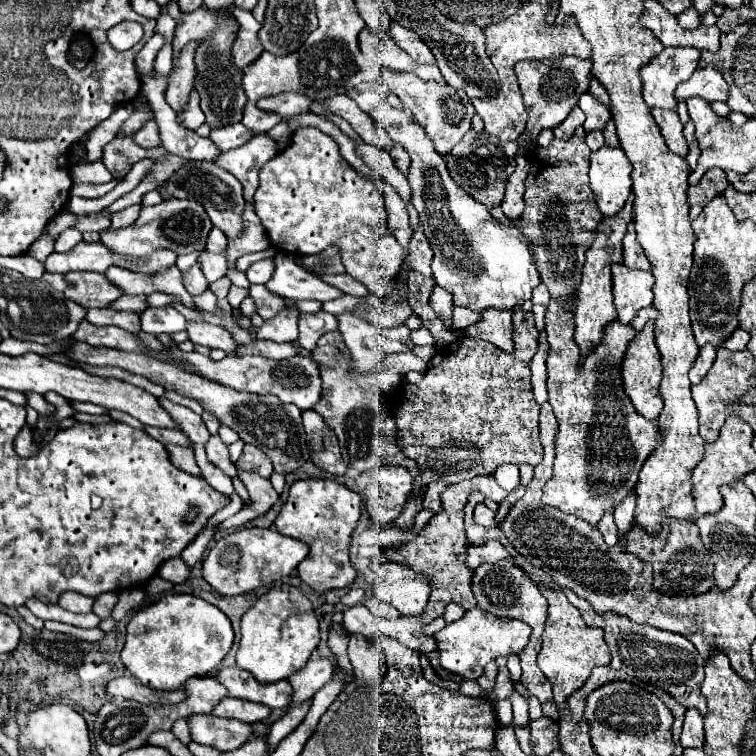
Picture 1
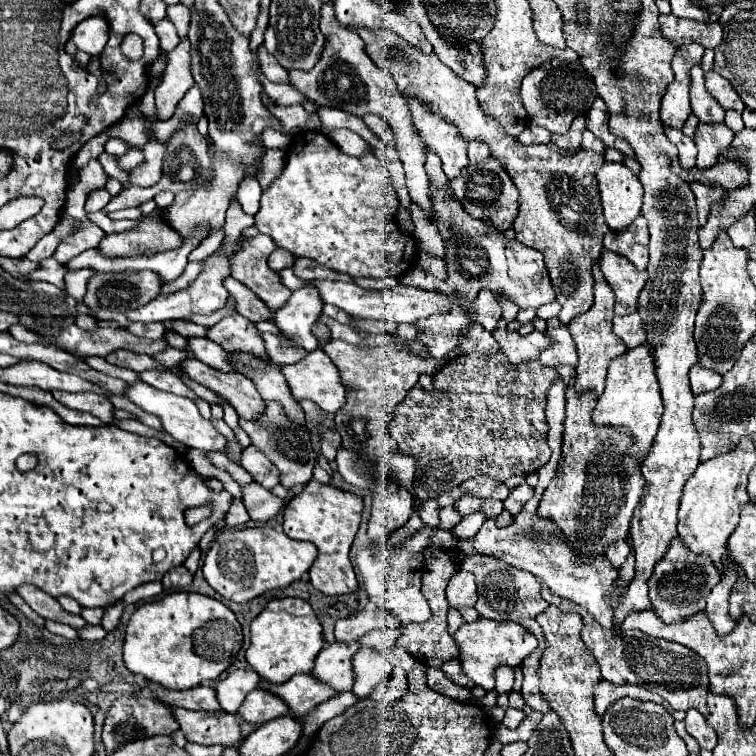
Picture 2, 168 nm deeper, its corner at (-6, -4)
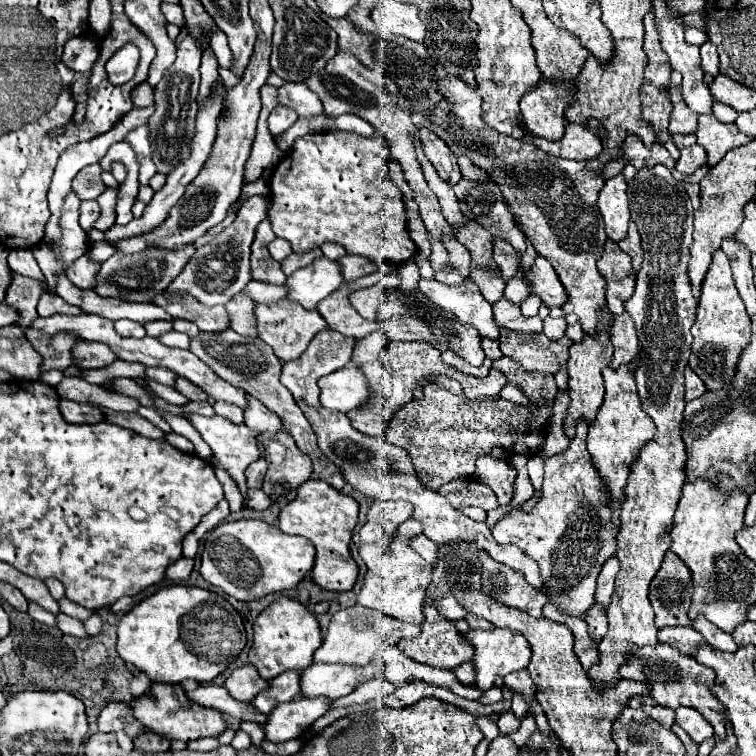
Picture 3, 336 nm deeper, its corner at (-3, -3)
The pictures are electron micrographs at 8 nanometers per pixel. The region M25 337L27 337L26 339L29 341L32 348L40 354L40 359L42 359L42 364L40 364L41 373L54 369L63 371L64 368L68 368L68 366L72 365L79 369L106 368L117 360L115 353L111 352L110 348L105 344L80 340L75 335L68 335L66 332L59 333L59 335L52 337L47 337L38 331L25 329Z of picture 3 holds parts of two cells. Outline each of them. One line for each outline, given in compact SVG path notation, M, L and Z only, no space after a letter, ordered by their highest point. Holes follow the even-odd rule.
M25 329L25 337L32 348L40 354L41 373L54 369L63 371L64 368L72 366L71 346L78 340L75 335L62 332L59 335L47 337L38 331Z
M78 339L71 346L72 365L79 369L99 369L111 365L117 358L110 348L99 342Z

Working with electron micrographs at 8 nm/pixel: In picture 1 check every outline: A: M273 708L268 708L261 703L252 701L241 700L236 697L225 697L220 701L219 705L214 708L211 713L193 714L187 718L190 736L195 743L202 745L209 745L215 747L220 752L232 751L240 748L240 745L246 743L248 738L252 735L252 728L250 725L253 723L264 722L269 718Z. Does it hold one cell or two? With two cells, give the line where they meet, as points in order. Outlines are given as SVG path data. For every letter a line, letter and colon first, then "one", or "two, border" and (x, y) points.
A: two, border (210, 714), (236, 718), (250, 724)

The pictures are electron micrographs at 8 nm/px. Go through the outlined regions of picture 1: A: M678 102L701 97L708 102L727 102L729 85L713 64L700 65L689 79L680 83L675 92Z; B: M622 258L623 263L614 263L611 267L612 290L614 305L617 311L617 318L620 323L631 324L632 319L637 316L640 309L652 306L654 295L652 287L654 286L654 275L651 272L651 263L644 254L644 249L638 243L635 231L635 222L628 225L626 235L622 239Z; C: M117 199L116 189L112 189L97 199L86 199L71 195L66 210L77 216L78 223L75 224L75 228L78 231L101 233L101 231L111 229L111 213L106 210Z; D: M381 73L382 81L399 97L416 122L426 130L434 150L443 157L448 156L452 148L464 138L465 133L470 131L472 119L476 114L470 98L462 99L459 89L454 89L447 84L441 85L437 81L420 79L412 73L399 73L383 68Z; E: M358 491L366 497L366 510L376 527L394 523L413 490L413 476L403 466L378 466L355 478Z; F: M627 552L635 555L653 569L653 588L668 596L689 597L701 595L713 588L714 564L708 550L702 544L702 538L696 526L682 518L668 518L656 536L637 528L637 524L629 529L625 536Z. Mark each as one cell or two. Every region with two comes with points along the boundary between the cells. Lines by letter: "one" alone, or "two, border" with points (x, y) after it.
A: one
B: two, border (622, 263), (629, 268), (650, 271)
C: two, border (105, 211), (103, 209), (90, 213), (78, 213), (76, 215)
D: one
E: one
F: one

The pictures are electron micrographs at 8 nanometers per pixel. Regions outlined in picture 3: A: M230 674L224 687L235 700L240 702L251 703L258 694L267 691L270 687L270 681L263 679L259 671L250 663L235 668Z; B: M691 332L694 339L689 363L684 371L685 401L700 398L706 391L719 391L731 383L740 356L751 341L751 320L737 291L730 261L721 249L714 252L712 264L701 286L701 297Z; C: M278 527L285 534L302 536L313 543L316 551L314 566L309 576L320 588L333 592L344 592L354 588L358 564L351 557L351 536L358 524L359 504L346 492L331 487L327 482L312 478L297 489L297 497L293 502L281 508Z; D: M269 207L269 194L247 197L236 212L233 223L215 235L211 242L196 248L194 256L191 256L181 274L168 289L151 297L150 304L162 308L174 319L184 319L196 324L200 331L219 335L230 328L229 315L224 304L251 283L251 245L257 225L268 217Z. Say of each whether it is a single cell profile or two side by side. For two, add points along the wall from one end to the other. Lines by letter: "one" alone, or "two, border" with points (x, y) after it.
A: one
B: two, border (688, 366), (701, 380), (706, 390)
C: one
D: two, border (167, 290), (172, 292), (178, 290), (188, 292), (205, 305), (223, 305)

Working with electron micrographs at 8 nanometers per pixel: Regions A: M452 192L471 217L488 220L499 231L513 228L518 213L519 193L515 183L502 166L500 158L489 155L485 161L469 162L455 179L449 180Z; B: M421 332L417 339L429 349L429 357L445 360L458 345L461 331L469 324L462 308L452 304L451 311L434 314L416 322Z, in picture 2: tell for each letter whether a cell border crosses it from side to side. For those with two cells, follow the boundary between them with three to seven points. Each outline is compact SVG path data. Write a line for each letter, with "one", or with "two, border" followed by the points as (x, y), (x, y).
A: one
B: one

